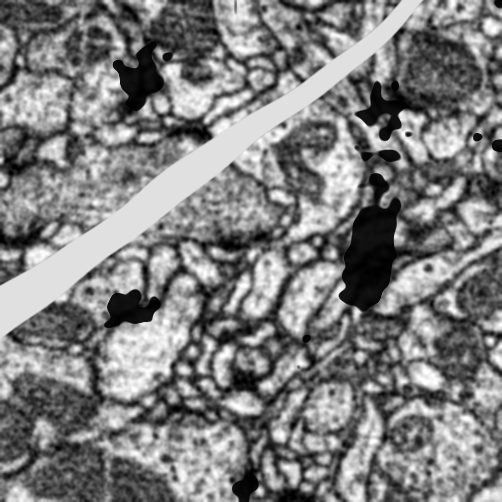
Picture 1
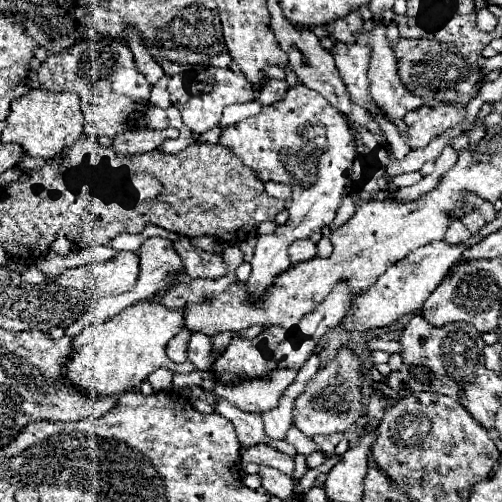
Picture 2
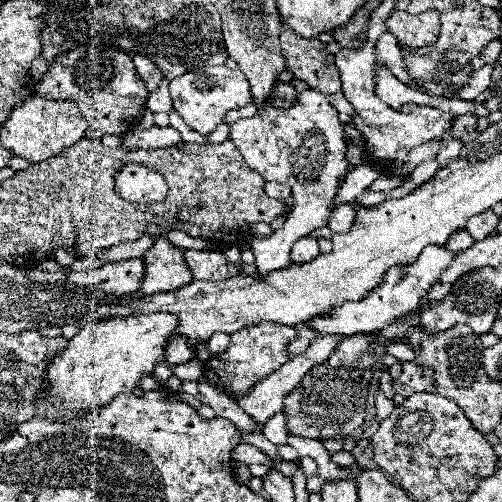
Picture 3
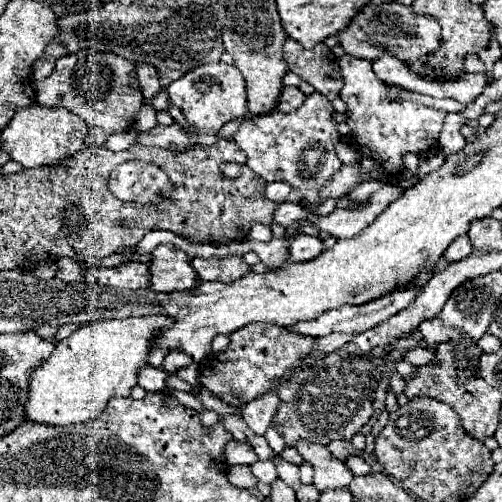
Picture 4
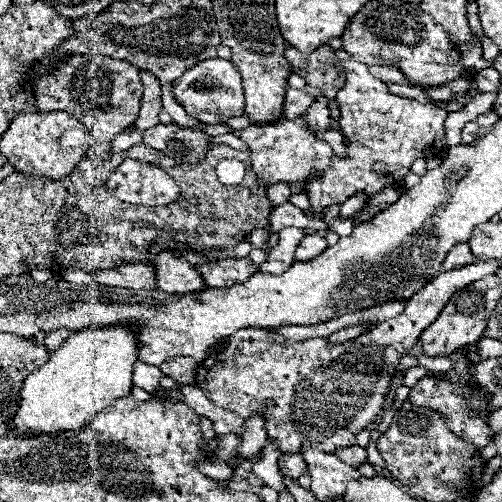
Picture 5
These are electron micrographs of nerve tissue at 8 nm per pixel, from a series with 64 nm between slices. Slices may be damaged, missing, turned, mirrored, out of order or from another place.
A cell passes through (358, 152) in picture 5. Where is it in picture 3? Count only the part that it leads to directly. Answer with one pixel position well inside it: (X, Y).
(386, 130)

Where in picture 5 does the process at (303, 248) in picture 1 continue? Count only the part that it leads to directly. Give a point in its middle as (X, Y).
(313, 245)

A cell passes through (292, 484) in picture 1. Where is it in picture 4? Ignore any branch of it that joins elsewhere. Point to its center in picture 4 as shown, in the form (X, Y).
(236, 454)

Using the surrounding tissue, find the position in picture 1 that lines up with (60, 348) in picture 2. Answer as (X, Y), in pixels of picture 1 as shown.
(74, 365)

